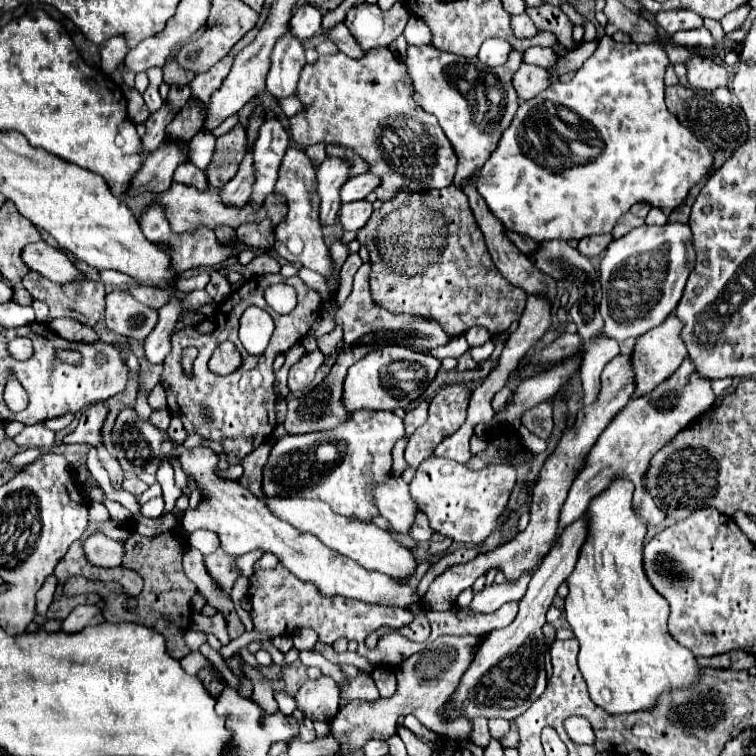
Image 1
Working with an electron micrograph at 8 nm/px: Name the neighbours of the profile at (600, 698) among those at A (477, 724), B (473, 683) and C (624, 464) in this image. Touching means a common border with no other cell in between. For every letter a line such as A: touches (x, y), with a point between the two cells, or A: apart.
A: apart
B: touches (579, 549)
C: touches (632, 498)

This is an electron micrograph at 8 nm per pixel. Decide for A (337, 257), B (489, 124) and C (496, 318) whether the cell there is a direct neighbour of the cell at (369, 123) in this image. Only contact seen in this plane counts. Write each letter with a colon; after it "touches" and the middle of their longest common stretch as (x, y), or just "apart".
A: apart
B: touches (439, 126)
C: touches (414, 191)

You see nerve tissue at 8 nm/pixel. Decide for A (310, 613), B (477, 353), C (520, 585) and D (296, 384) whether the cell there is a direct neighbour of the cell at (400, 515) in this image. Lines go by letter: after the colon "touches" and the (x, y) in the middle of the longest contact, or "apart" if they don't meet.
A: apart
B: apart
C: apart
D: apart

